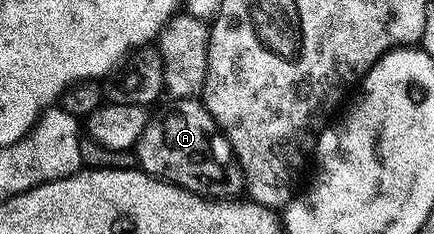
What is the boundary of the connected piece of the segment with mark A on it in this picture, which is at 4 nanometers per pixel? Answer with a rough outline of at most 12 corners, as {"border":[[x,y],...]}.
{"border":[[202,100],[152,116],[138,168],[200,197],[234,183],[211,154],[217,126]]}

